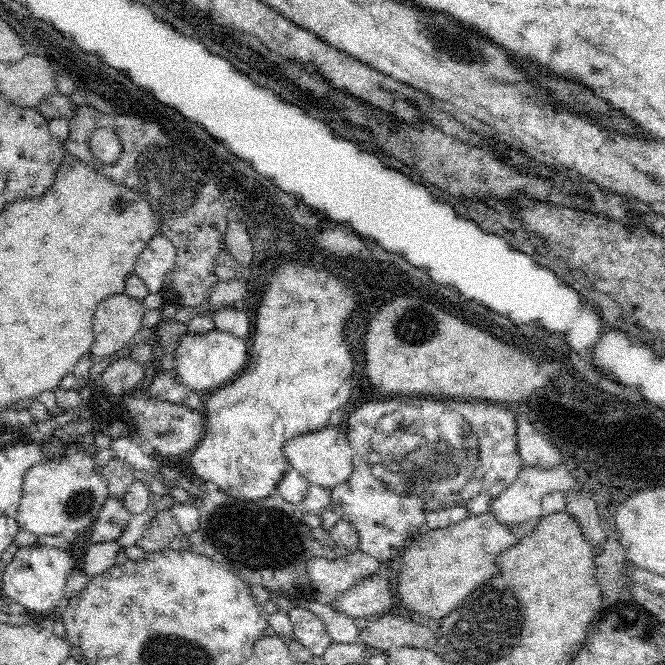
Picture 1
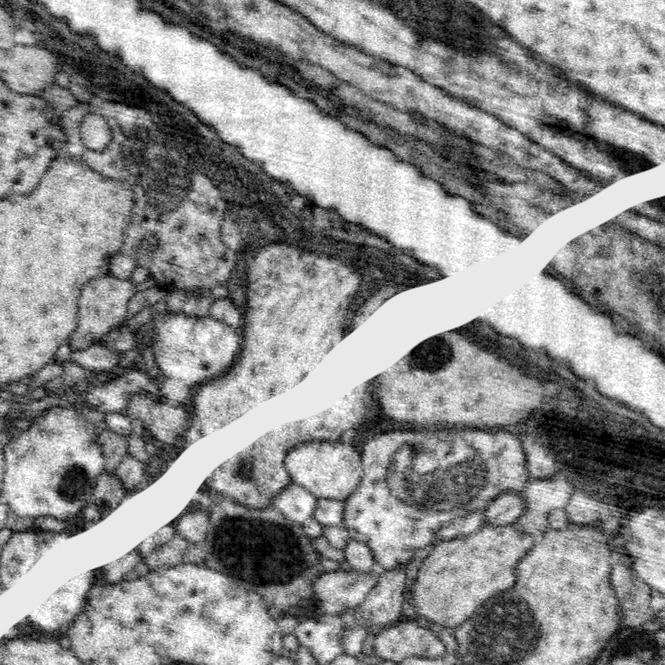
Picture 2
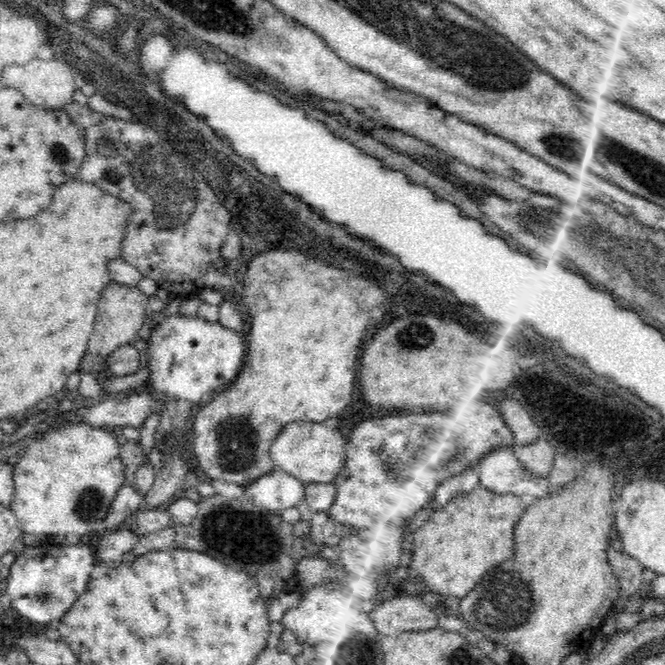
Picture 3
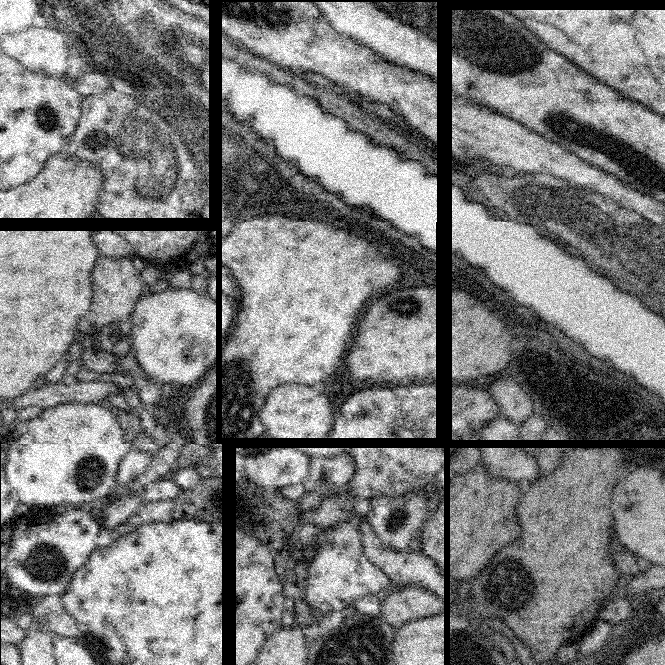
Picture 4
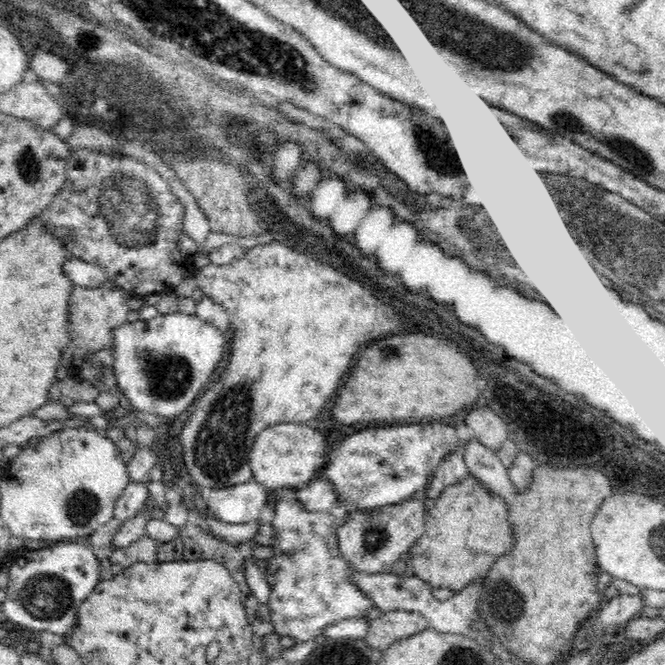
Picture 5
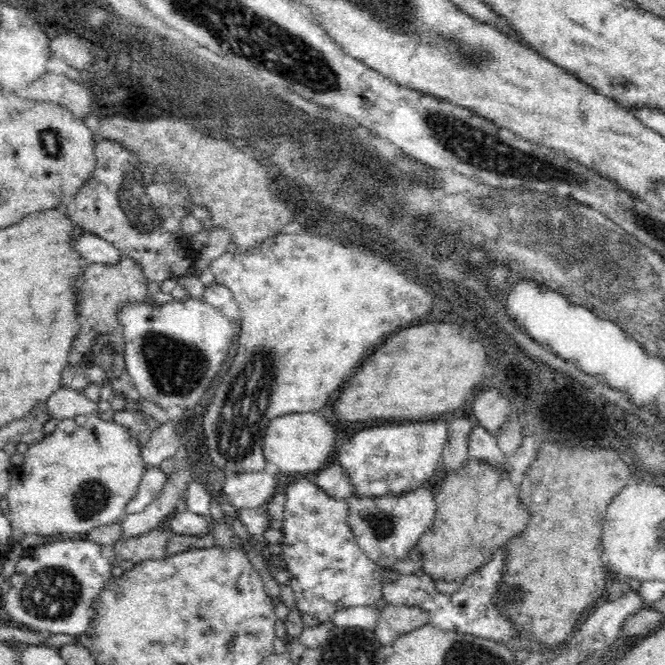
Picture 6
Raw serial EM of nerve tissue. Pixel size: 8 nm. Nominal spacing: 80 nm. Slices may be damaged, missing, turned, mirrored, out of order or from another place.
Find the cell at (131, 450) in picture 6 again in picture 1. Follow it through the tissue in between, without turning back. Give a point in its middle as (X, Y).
(63, 496)

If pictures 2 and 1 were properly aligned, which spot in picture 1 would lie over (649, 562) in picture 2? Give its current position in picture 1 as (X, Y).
(637, 544)

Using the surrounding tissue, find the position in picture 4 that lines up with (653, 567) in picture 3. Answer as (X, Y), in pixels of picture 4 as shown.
(653, 559)

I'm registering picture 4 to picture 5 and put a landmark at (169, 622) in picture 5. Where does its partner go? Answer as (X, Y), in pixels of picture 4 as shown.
(182, 582)

